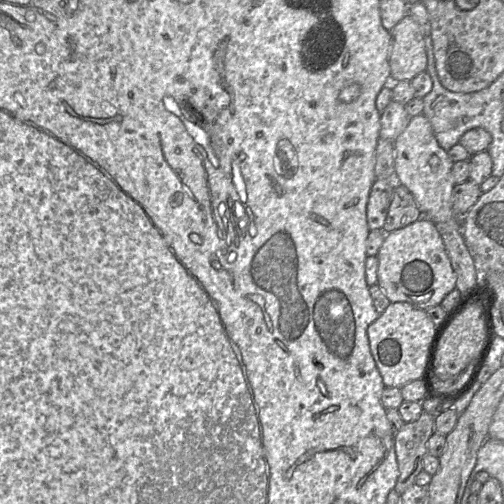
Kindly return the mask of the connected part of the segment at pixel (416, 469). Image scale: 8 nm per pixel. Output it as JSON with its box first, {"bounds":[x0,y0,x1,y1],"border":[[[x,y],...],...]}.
{"bounds":[394,411,435,494],"border":[[[423,411],[415,421],[405,423],[394,435],[399,469],[394,489],[399,494],[415,484],[416,476],[423,470],[423,458],[427,454],[428,439],[434,433],[435,418]]]}

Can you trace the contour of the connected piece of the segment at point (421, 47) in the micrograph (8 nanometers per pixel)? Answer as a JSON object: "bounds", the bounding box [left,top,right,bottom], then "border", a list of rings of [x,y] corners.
{"bounds":[390,13,427,82],"border":[[[407,13],[390,34],[390,79],[392,82],[411,81],[427,67],[423,32],[419,24]]]}

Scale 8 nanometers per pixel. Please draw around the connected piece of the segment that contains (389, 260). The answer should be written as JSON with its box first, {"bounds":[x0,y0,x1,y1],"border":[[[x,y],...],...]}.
{"bounds":[376,217,456,310],"border":[[[422,217],[406,227],[386,233],[376,255],[379,287],[391,303],[408,302],[427,310],[439,305],[454,288],[456,274],[452,268],[436,224]]]}

